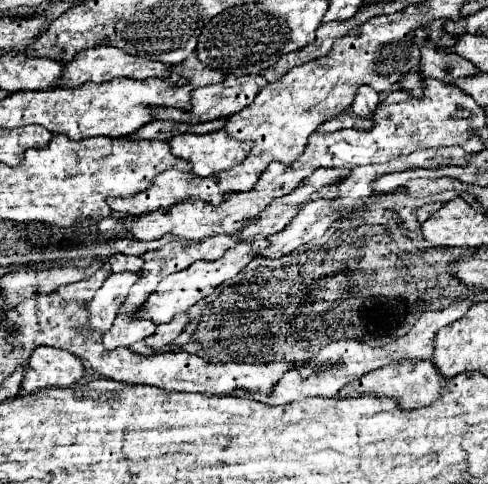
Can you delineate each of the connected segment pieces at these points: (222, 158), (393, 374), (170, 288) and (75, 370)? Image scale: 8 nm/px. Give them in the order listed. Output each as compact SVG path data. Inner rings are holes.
M216 130L210 134L176 134L168 140L170 150L192 164L192 172L198 176L210 176L234 168L250 152L250 142L238 142Z
M400 360L394 364L388 364L384 368L372 370L370 374L364 374L360 380L344 386L340 390L340 396L358 396L360 392L374 392L378 396L390 396L396 398L402 408L422 408L438 400L440 390L446 386L446 378L438 372L432 360Z
M196 260L190 268L166 276L166 278L160 282L158 290L152 292L152 294L148 296L148 300L146 300L138 310L132 312L132 318L134 318L134 320L142 320L142 318L144 318L144 320L152 320L152 322L156 322L156 324L170 322L176 314L186 312L186 310L188 310L190 306L194 306L198 300L210 296L210 294L214 292L214 288L220 286L224 280L232 278L232 276L214 276L214 272L216 272L216 270L214 270L214 262Z
M38 346L24 370L22 390L36 392L42 388L68 388L76 384L84 376L86 368L82 360L66 350L58 350L52 346Z

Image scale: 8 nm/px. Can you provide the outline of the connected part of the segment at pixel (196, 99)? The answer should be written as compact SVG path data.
M274 68L270 70L262 70L258 74L246 74L246 76L226 76L222 82L218 84L210 84L210 86L204 86L204 88L196 88L192 90L192 108L190 110L180 110L180 108L166 108L166 106L156 106L152 108L152 116L154 120L174 120L174 122L186 122L186 124L198 124L198 122L210 122L210 120L216 120L216 118L222 118L222 116L230 116L242 108L246 108L248 104L254 102L254 98L258 96L258 92L268 86L270 82L276 80L276 72Z

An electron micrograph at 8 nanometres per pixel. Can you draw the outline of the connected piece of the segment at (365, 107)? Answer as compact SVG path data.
M360 86L356 96L354 96L354 102L352 102L352 112L356 116L372 116L372 112L376 110L380 98L378 98L378 92L374 92L370 86Z

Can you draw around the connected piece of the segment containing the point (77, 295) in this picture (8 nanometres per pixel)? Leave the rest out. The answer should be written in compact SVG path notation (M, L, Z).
M102 268L102 270L98 270L94 276L90 276L86 280L80 280L76 284L70 284L70 286L64 286L64 288L56 290L54 296L60 296L64 300L84 300L84 302L88 302L88 300L94 298L96 290L102 286L104 280L106 280L106 270Z

